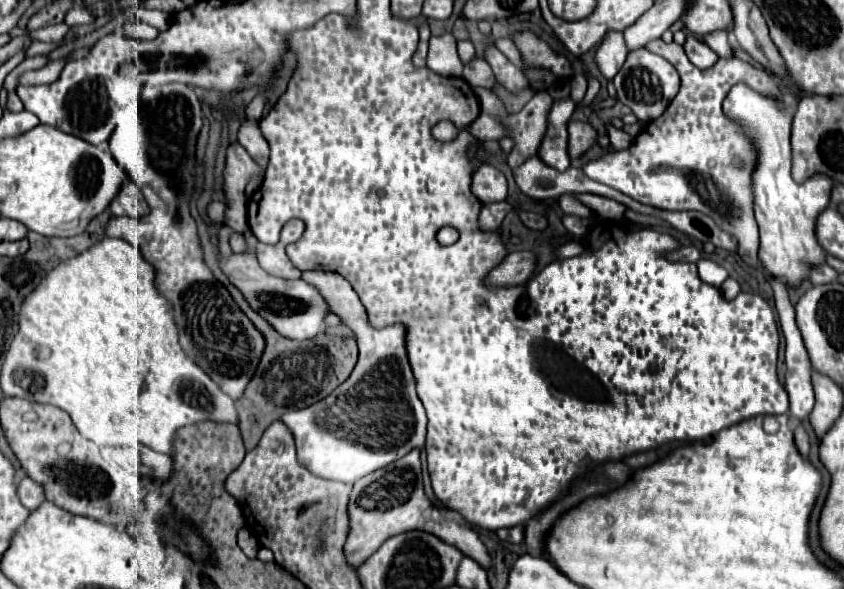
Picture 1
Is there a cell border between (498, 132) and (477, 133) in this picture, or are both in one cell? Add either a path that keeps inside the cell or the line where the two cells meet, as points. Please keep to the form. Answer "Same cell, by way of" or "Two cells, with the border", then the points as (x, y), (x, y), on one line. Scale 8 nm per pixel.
Same cell, by way of (487, 131)

